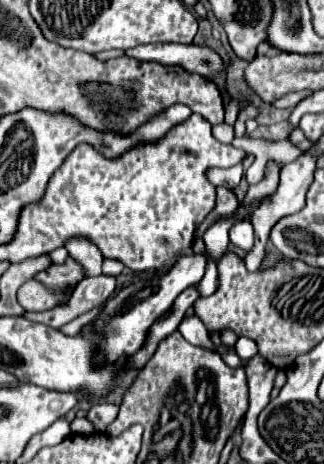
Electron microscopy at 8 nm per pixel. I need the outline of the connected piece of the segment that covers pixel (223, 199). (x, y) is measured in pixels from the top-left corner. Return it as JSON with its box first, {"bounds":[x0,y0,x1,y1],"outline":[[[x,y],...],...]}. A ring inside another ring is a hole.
{"bounds":[193,186,239,242],"outline":[[[217,186],[217,204],[215,204],[215,208],[211,210],[211,214],[197,226],[197,230],[195,230],[195,236],[193,236],[193,242],[195,242],[195,238],[201,238],[203,236],[203,232],[217,220],[217,218],[221,218],[221,216],[227,216],[227,214],[231,214],[235,208],[239,206],[239,202],[237,202],[237,196],[235,196],[235,192],[233,190],[229,190],[229,188],[223,188],[223,186]]]}

